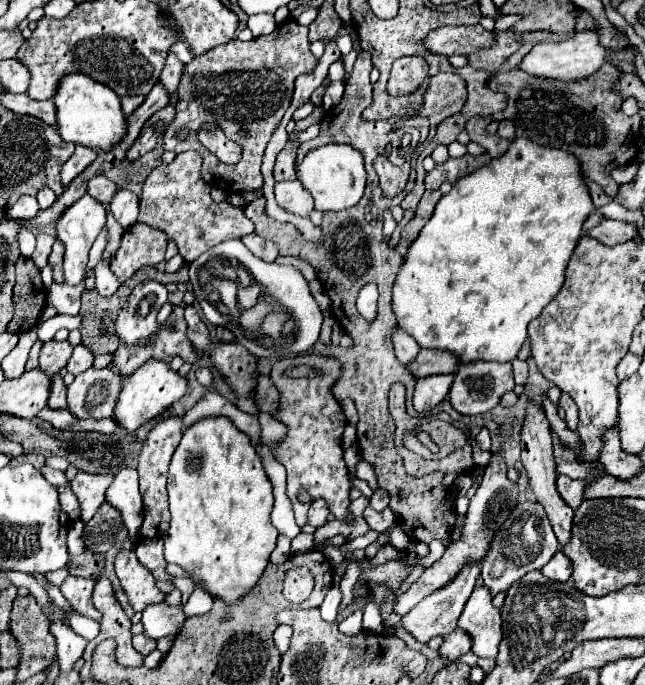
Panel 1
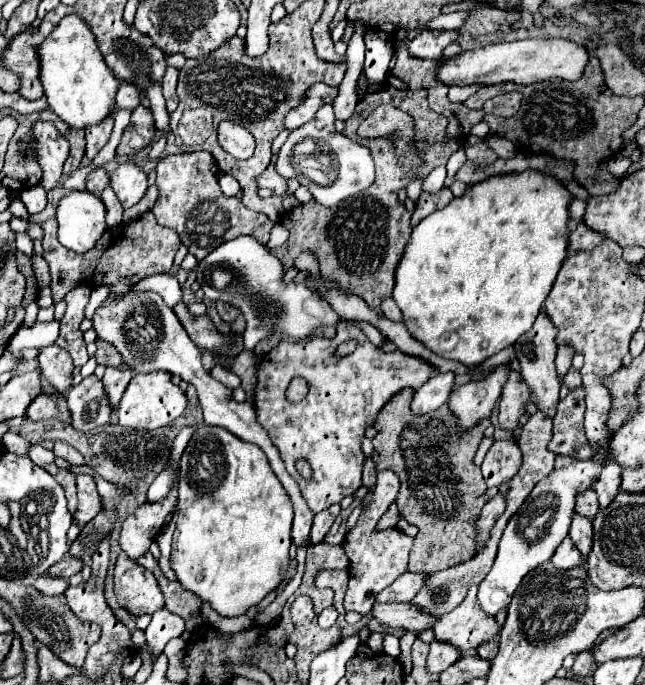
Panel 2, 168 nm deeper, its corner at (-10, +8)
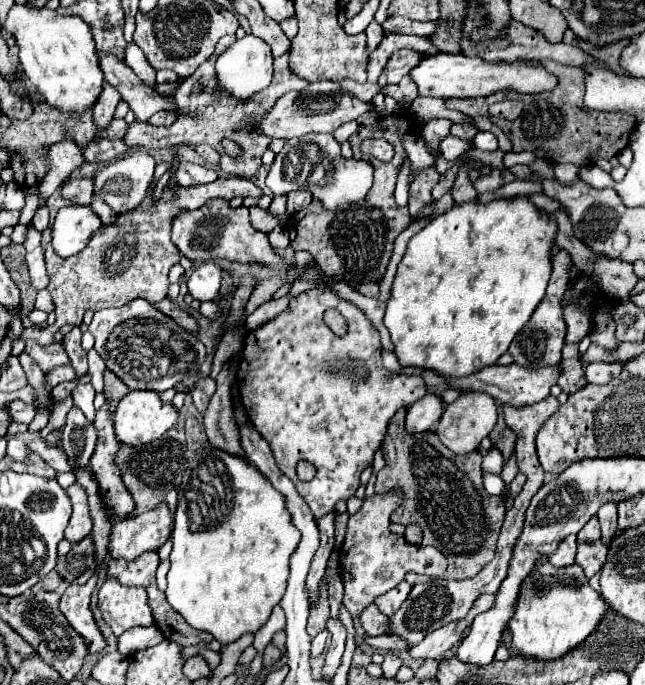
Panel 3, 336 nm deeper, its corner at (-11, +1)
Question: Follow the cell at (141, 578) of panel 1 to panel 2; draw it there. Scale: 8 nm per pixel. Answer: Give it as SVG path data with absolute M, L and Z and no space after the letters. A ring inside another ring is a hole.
M124 552L118 554L114 564L114 594L118 604L132 616L154 614L164 606L154 574L138 566Z

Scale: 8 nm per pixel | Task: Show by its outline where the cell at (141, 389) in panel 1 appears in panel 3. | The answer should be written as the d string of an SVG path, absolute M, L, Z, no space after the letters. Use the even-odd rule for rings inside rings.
M129 391L117 405L115 413L113 413L113 423L115 423L115 435L121 443L127 445L143 445L143 443L151 443L153 439L161 437L167 429L171 429L177 423L179 411L171 405L161 401L159 393L155 391Z

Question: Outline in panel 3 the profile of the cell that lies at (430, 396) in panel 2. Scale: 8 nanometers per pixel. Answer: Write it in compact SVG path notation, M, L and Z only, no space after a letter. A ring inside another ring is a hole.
M427 393L425 397L421 397L415 405L411 405L411 409L407 409L407 425L405 429L409 433L419 433L419 431L429 431L433 429L441 415L443 415L443 401L437 393Z

